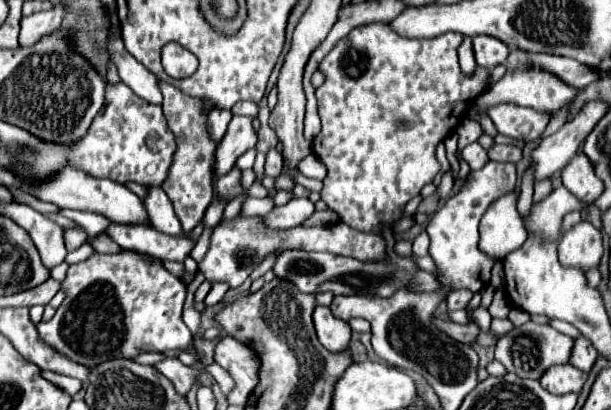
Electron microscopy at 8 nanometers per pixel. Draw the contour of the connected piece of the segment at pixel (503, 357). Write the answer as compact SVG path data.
M526 322L524 326L512 328L508 334L500 336L500 340L496 344L496 360L502 362L506 366L506 370L514 372L516 376L538 380L546 372L546 368L550 368L552 364L566 364L568 362L570 352L572 352L572 344L574 344L572 338L560 334L552 326Z

